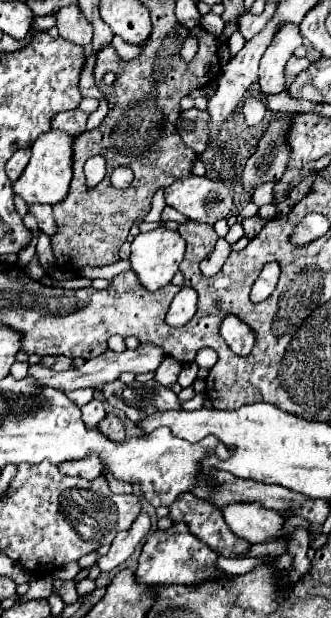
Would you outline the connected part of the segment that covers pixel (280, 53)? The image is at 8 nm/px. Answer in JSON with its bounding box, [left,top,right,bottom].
[261,25,303,95]

